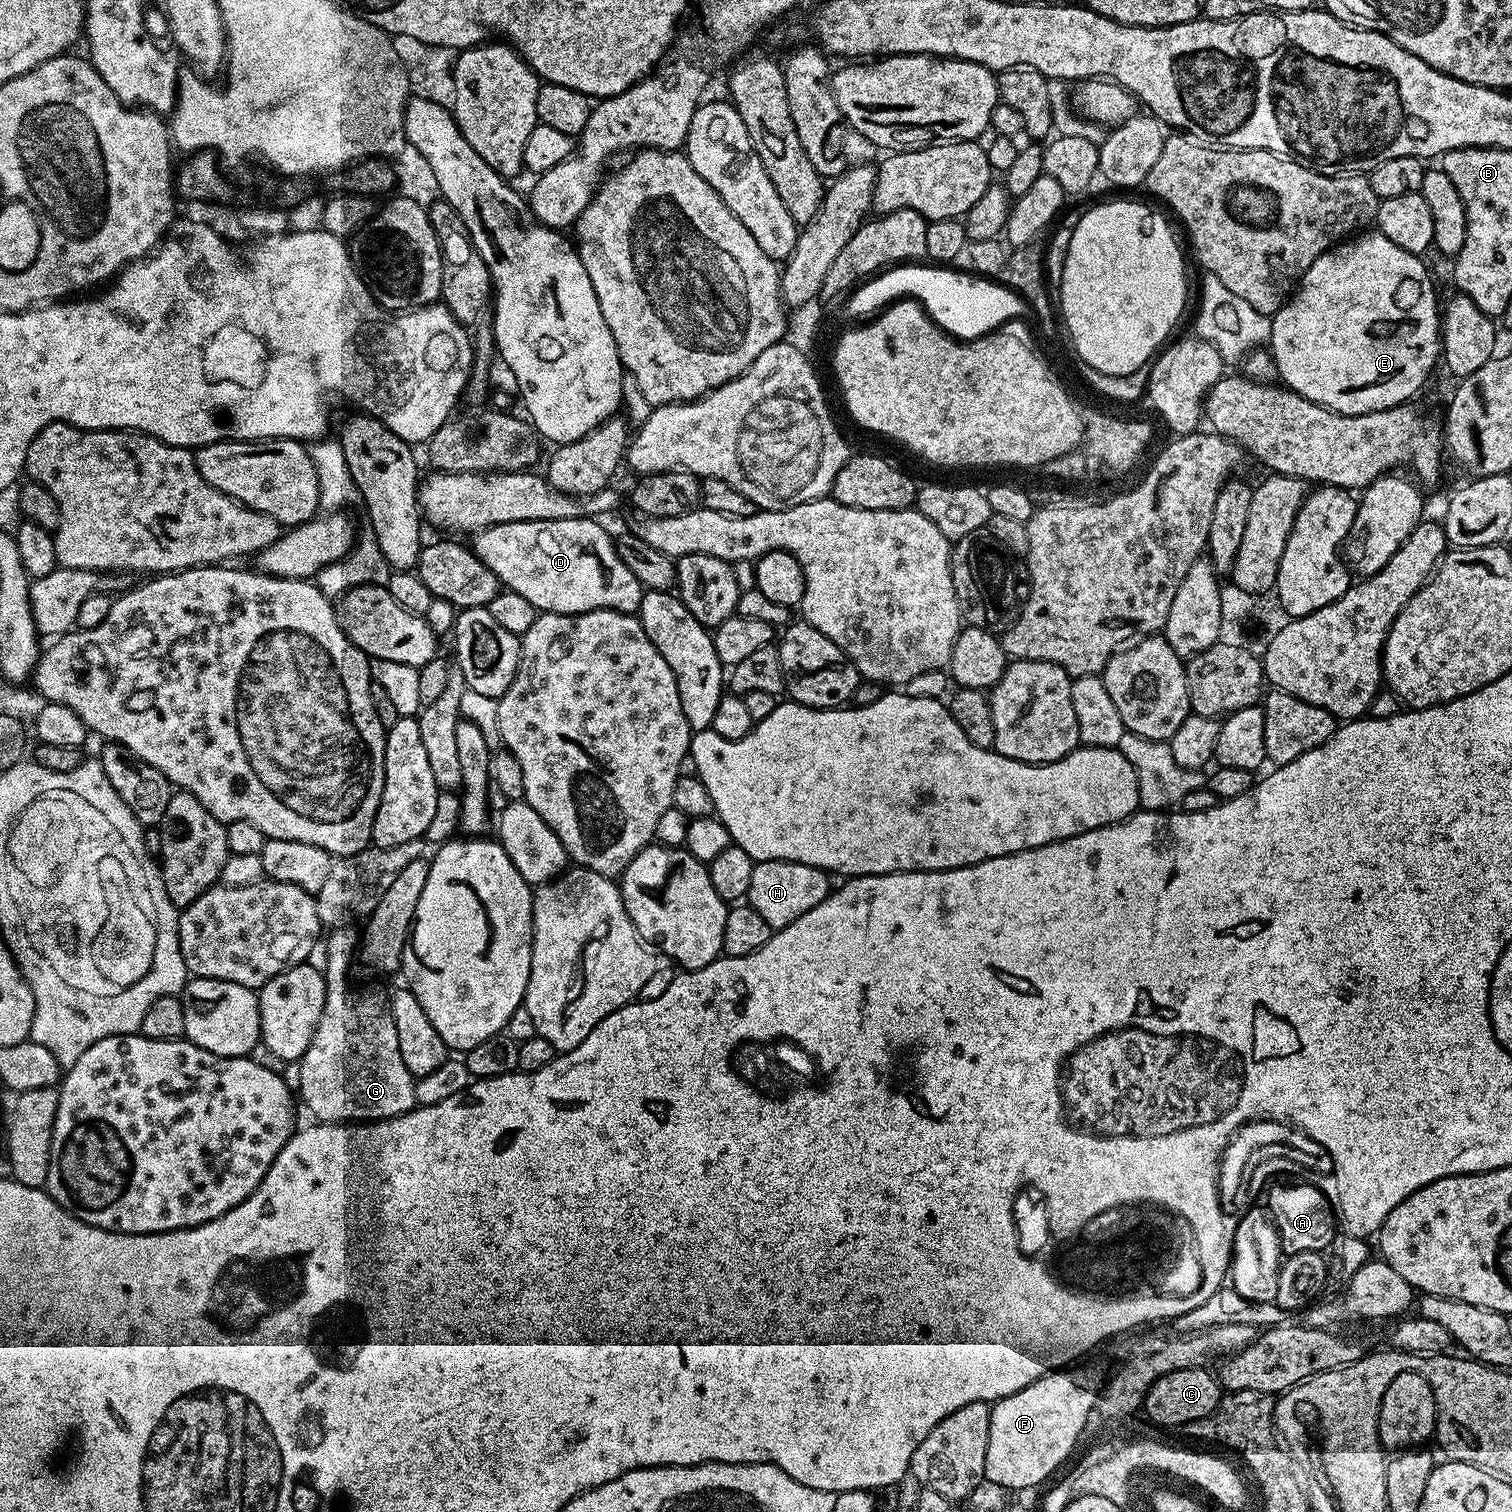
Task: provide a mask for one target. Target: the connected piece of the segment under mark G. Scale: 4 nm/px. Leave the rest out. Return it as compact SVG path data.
M333 927L327 933L328 945L324 948L324 964L322 963L326 981L322 1018L318 1018L318 1026L314 1030L310 1046L306 1046L306 1054L298 1061L299 1099L300 1096L304 1099L305 1106L322 1124L389 1120L417 1107L414 1098L416 1080L410 1074L410 1070L406 1070L406 1062L402 1062L402 1054L398 1051L398 1029L394 1027L394 1018L390 1014L385 997L380 997L376 992L355 992L348 981L348 975L352 972L352 959L358 956L358 932L357 929L355 932L350 927Z

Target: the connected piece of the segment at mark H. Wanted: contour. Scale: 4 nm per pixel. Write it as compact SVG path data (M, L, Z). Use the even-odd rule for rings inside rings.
M761 860L754 863L754 874L750 874L750 890L746 902L754 910L758 910L762 918L766 918L766 922L773 930L779 930L790 926L790 922L802 918L806 910L814 910L818 902L828 897L830 891L828 880L829 873L822 868L789 860Z

